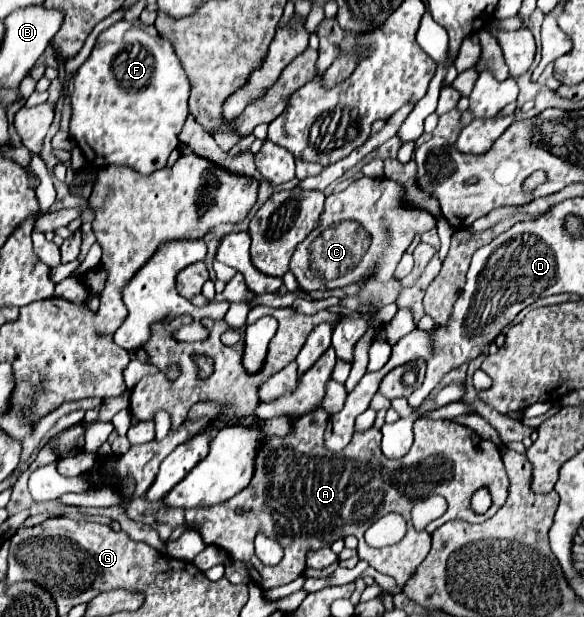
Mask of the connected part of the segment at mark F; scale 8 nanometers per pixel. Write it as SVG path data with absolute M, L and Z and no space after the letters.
M122 19L98 35L90 57L74 75L70 135L86 153L84 157L90 167L130 165L138 173L150 175L166 167L168 155L178 149L178 135L188 117L188 95L190 83L172 43L160 37L154 25L144 25L140 19Z

